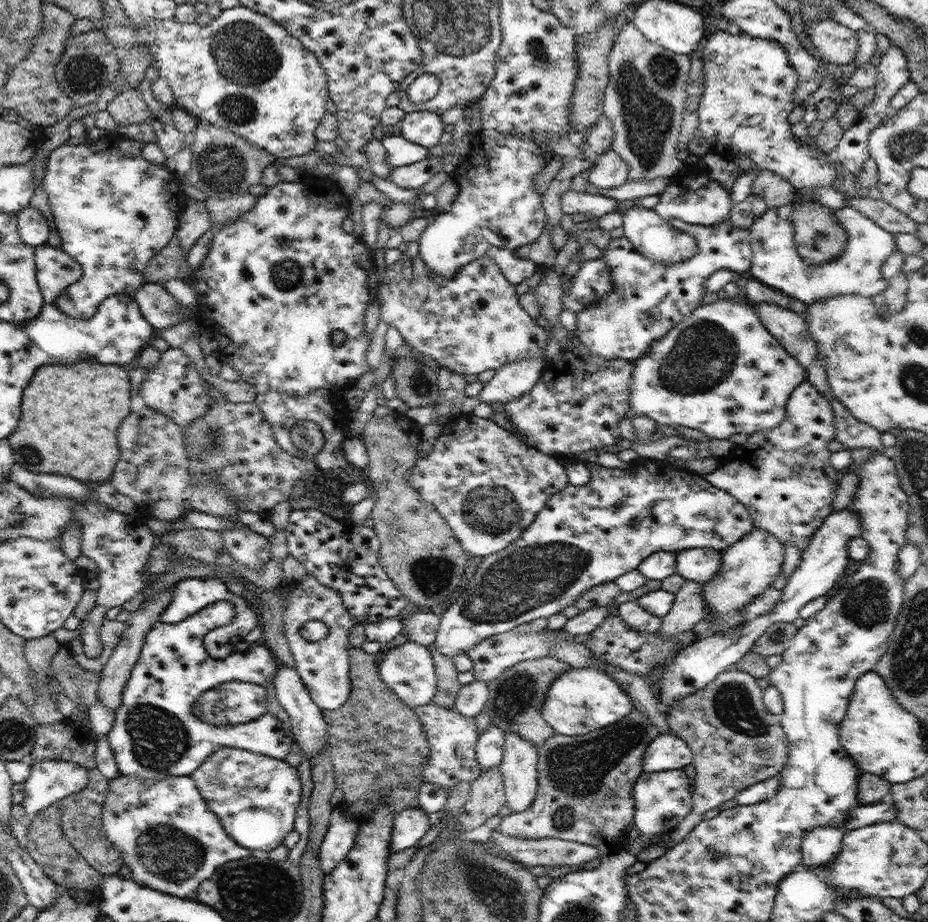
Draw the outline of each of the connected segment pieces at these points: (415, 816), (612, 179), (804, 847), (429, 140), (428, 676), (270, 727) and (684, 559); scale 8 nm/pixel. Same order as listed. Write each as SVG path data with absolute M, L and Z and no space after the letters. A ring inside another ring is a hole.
M406 808L402 813L395 814L394 827L392 828L391 853L403 851L411 847L416 847L417 843L428 832L433 823L433 816L426 813L421 808Z
M613 148L598 155L593 164L586 177L597 187L614 188L628 180L628 165Z
M844 827L808 830L801 843L801 864L816 868L832 863L841 852L846 831Z
M430 111L406 113L399 125L406 140L427 149L438 144L445 127L440 115Z
M416 641L390 648L385 658L377 662L382 681L402 699L411 709L432 702L438 690L438 680L432 653L427 646Z
M227 601L206 606L176 624L158 621L150 627L144 639L144 647L140 651L140 658L126 682L122 692L122 702L116 708L115 723L108 733L107 739L119 770L119 774L133 777L140 781L162 781L174 776L188 776L204 764L205 760L220 748L242 748L250 752L258 752L262 756L270 756L278 760L285 760L290 746L295 743L293 724L276 698L274 690L274 676L280 661L274 656L266 644L256 642L248 650L233 650L226 658L217 659L208 654L204 646L204 637L212 629L230 625L234 620L234 606ZM226 681L252 682L264 686L268 691L268 710L249 723L234 725L214 725L202 721L194 715L194 702L198 696L218 684Z
M689 548L676 552L676 572L685 581L708 583L722 566L723 551L714 548Z

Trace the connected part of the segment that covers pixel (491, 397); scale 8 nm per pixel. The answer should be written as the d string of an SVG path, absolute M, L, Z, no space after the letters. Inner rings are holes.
M538 355L537 358L516 360L500 366L494 377L483 384L478 402L506 403L524 395L542 377L544 366L547 364L544 358L545 355Z

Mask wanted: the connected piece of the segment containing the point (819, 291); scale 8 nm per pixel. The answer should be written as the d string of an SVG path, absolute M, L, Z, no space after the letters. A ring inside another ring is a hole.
M789 203L777 208L767 208L762 216L755 217L752 224L748 226L748 240L753 252L749 271L753 278L790 298L802 301L806 306L847 295L871 299L883 292L889 282L884 279L884 273L880 268L897 248L891 232L880 228L862 212L850 206L832 210L836 219L846 229L848 244L845 244L842 256L836 260L816 266L806 264L800 258L794 244L794 226L792 226L794 207L796 207L794 203Z

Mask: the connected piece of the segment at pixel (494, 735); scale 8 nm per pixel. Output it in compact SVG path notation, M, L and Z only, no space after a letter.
M492 725L480 734L476 745L476 758L482 771L499 766L504 756L505 732L500 726Z

